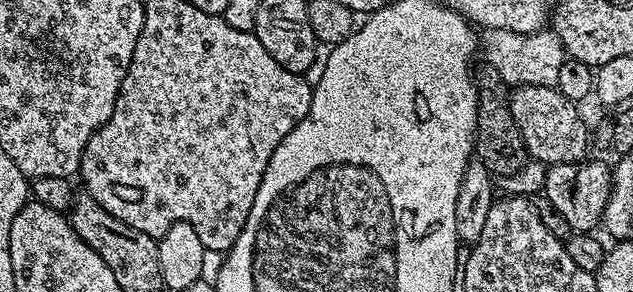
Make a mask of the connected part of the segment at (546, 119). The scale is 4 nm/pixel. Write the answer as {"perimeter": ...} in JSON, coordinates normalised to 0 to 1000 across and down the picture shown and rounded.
{"perimeter":[[[817,295],[806,312],[806,377],[821,445],[831,524],[856,562],[918,555],[927,527],[927,432],[915,408],[916,366],[874,295]]]}

